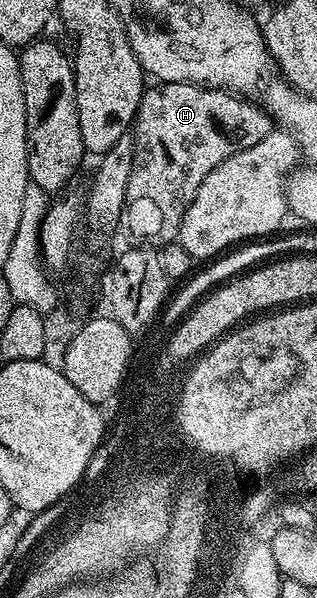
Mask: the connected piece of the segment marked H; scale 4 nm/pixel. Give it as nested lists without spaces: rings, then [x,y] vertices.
[[[153,83],[145,87],[136,111],[134,125],[134,170],[130,170],[130,186],[126,186],[123,227],[140,246],[163,246],[180,235],[182,218],[198,194],[198,186],[206,182],[206,174],[226,158],[262,142],[274,130],[274,120],[261,105],[223,88],[202,88],[199,84]]]

